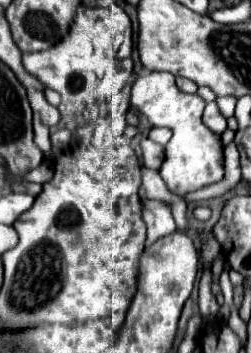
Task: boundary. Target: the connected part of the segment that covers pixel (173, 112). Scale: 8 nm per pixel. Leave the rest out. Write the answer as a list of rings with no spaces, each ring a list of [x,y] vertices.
[[[146,72],[134,82],[130,104],[138,108],[150,126],[168,126],[174,132],[164,148],[164,162],[160,168],[160,176],[170,192],[186,194],[224,180],[226,168],[222,136],[204,124],[202,110],[206,106],[206,100],[202,96],[182,92],[170,72]]]

